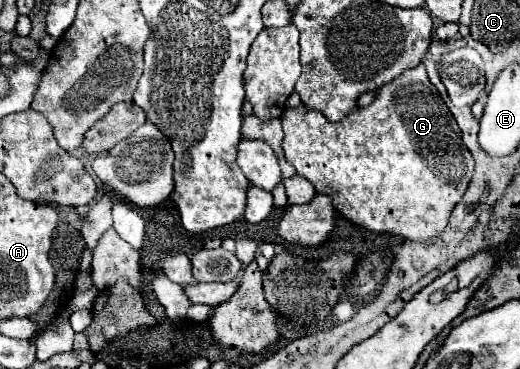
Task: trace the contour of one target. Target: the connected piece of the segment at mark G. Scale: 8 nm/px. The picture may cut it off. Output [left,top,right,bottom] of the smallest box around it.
[282,63,474,241]

